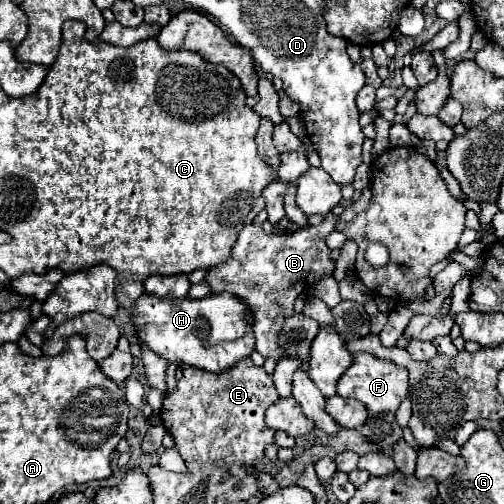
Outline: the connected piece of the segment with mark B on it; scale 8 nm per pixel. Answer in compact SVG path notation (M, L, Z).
M328 212L322 224L304 226L294 234L264 234L262 226L250 224L240 232L238 242L234 244L234 256L208 270L206 282L212 286L214 294L230 292L252 308L256 350L264 358L274 358L276 362L282 358L278 334L282 322L294 314L294 300L322 276L334 272L334 262L330 260L330 250L324 240L334 230L336 222L338 218Z

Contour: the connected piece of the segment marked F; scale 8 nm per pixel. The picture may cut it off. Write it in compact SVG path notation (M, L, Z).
M356 352L352 366L338 380L338 394L344 398L360 400L372 416L384 412L396 412L408 394L408 374L394 362L374 358L366 352Z

